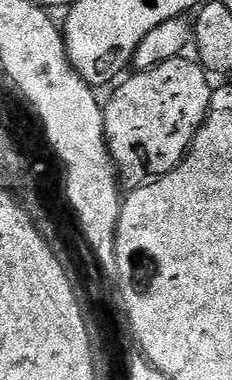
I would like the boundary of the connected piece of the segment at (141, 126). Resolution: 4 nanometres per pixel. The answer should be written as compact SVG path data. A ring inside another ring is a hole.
M184 56L172 57L154 69L126 76L109 102L104 102L105 142L126 186L141 187L154 179L164 179L187 156L189 146L202 132L215 89L209 86L210 74L196 60L185 60Z

